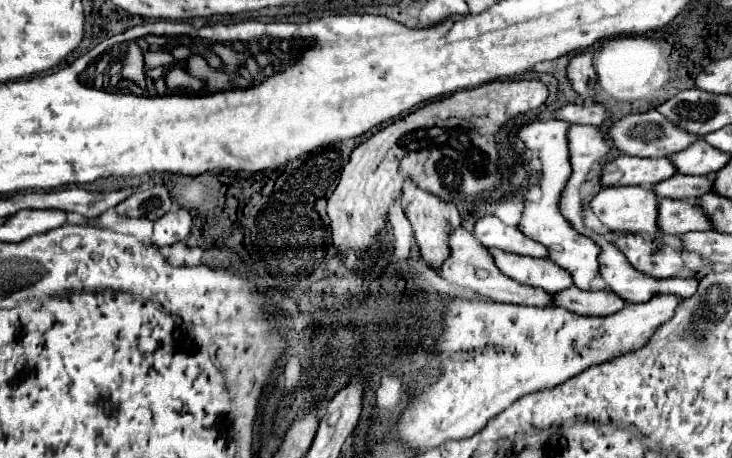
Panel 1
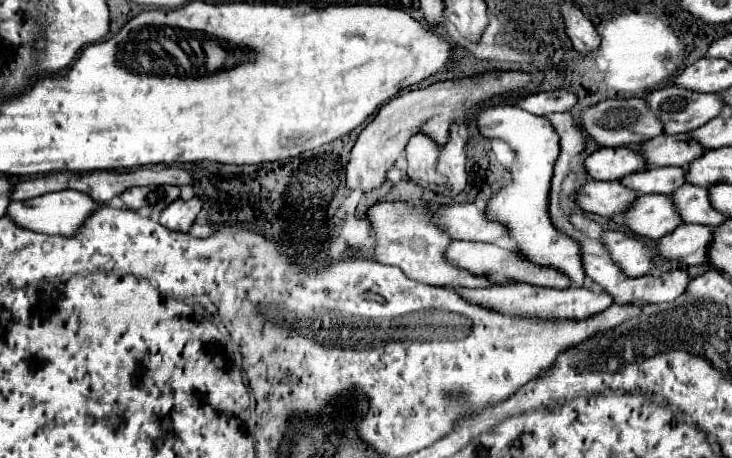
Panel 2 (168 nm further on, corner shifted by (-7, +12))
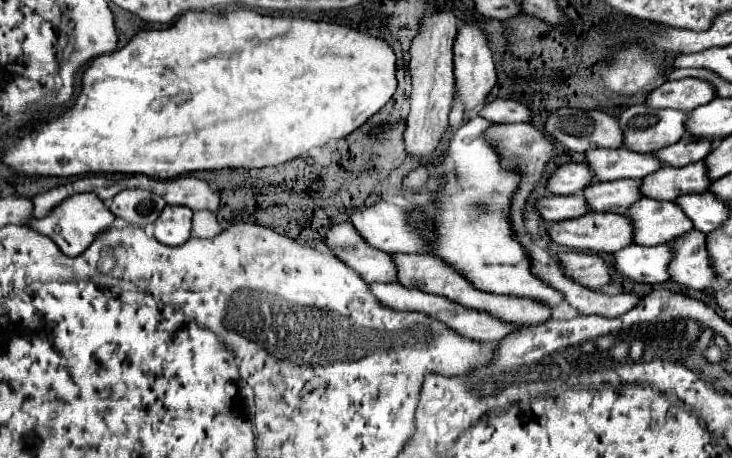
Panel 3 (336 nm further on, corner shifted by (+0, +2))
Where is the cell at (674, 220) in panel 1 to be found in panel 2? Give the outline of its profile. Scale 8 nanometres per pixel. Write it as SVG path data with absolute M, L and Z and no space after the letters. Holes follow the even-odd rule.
M645 194L637 196L631 206L623 212L621 224L627 232L639 238L659 240L667 232L673 232L681 224L681 220L671 196Z

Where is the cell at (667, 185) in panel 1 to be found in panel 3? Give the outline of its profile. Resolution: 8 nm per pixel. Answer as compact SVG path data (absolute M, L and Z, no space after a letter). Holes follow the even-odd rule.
M614 180L594 182L582 192L594 212L616 212L626 214L628 208L644 198L640 180Z

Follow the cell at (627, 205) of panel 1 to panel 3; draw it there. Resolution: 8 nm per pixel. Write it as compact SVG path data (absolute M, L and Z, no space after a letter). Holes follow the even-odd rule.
M582 194L542 198L542 200L538 200L538 210L540 210L542 218L548 222L562 222L562 220L570 220L570 218L580 218L580 216L592 212Z

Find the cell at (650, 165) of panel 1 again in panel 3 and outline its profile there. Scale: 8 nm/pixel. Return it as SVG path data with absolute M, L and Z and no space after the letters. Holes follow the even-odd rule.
M586 162L564 164L548 180L548 190L552 194L578 194L596 182L594 172Z

